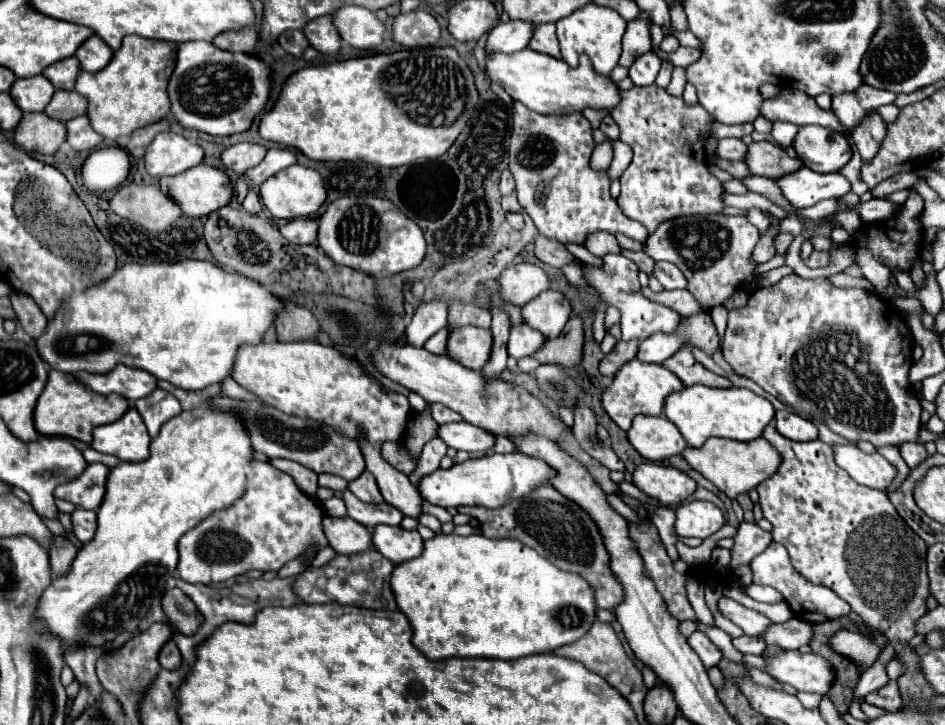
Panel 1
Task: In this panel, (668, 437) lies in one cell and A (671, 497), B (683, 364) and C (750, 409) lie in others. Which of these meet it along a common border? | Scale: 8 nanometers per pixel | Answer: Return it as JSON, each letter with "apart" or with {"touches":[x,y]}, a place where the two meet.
{"A":{"touches":[656,461]},"B":"apart","C":{"touches":[677,428]}}

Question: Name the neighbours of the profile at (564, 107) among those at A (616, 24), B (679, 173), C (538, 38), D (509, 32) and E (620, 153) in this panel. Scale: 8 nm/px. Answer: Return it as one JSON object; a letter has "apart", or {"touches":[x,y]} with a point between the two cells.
{"A":{"touches":[578,64]},"B":{"touches":[620,101]},"C":{"touches":[543,52]},"D":{"touches":[506,52]},"E":"apart"}

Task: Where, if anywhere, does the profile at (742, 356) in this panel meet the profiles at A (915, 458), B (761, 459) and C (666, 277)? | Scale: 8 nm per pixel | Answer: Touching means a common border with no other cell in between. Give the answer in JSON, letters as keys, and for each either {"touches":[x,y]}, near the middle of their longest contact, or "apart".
{"A":{"touches":[909,442]},"B":"apart","C":"apart"}

